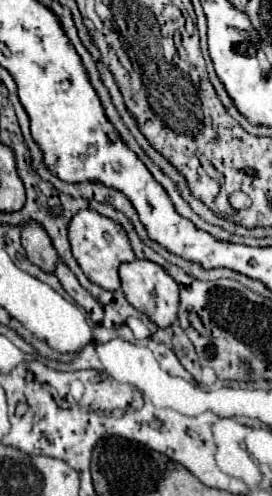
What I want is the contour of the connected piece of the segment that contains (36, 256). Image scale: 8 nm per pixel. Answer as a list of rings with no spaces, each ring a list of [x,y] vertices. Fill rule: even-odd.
[[[28,220],[22,226],[20,236],[22,236],[22,246],[26,250],[28,260],[46,272],[52,272],[58,262],[58,254],[52,246],[52,240],[50,240],[48,232],[44,230],[44,226],[34,220]]]

